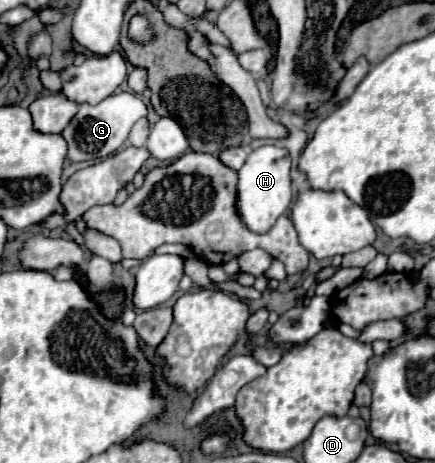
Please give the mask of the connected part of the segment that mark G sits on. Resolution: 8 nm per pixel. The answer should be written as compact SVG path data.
M128 92L112 94L94 106L80 104L78 114L70 120L70 124L62 132L62 136L68 142L68 158L72 162L82 162L82 160L98 160L114 154L126 142L134 122L146 114L148 114L146 104L136 94L128 94Z

